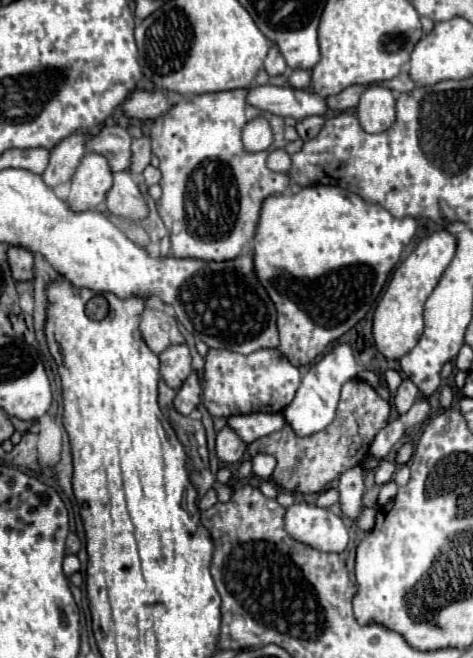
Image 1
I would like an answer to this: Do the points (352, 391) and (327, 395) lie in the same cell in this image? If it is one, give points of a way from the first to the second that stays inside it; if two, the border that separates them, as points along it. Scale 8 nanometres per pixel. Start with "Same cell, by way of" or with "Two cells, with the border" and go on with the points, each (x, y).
Two cells, with the border (287, 423), (291, 425), (293, 432), (300, 437), (312, 436), (322, 432), (335, 419), (341, 388), (349, 380), (358, 377)

